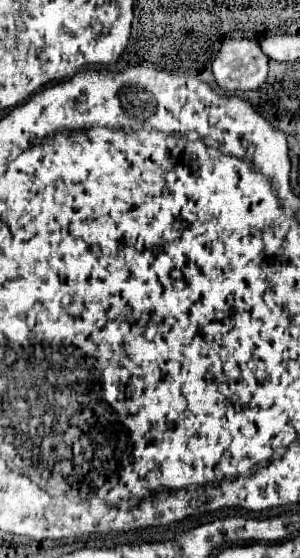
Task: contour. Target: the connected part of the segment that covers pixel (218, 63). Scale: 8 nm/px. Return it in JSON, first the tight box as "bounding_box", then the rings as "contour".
{"bounding_box":[212,40,268,94],"contour":[[[226,40],[212,62],[212,74],[226,94],[256,90],[266,80],[268,60],[256,40]]]}

